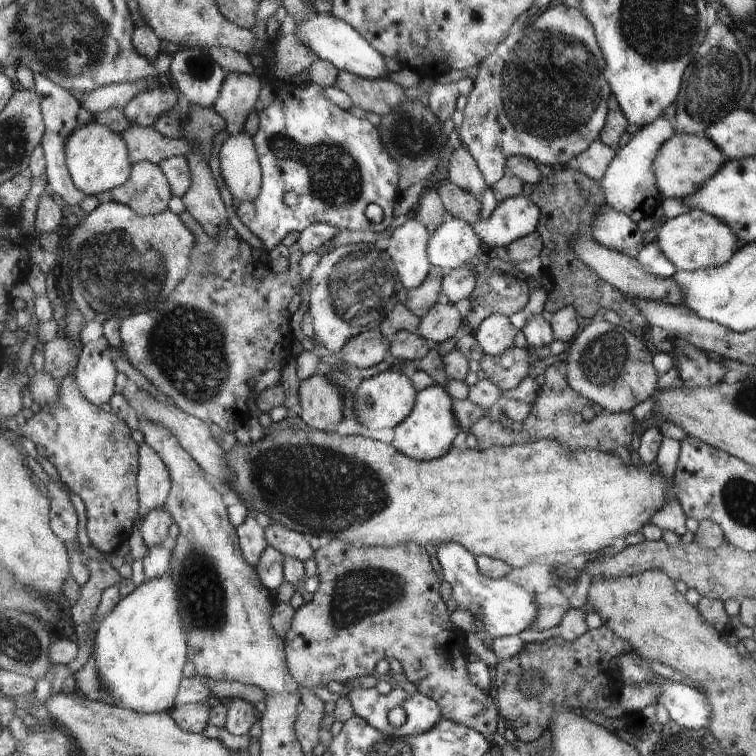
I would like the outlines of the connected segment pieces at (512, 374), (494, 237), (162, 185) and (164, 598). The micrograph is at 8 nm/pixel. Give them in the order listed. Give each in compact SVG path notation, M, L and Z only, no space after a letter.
M512 346L498 356L485 355L480 360L480 374L504 392L520 385L528 376L533 360L529 349Z
M522 194L499 202L488 219L480 219L472 226L476 226L476 234L491 249L506 248L515 240L532 234L538 222L540 208Z
M142 161L135 163L135 172L126 185L114 189L114 198L118 203L128 204L134 210L144 215L158 215L170 211L170 200L175 196L172 184L164 168L152 161Z
M168 574L146 579L98 624L96 660L112 697L142 714L173 708L179 697L184 664L190 660L188 639L180 582Z

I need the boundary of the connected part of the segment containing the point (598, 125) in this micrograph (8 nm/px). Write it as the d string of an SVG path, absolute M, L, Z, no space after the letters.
M563 2L541 13L532 26L509 34L508 40L479 66L472 92L467 96L460 133L455 138L468 146L487 186L494 186L507 176L507 162L516 155L561 168L570 158L580 156L592 144L600 142L598 134L606 124L611 89L604 75L606 70L607 60L604 60L592 22L588 22L581 9L570 8Z

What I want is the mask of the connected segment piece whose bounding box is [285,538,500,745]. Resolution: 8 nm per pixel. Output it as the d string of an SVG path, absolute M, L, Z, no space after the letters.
M332 538L329 542L325 541L322 547L315 551L315 561L317 569L319 570L319 588L313 594L312 600L304 603L296 611L291 622L291 629L285 638L287 645L287 664L290 667L291 674L299 682L298 685L309 688L310 690L314 690L316 686L327 686L330 682L342 682L344 685L346 682L352 682L352 680L360 678L360 676L373 674L376 664L382 658L388 659L393 656L403 661L405 680L412 682L420 694L427 695L428 698L433 698L439 703L440 710L442 711L442 719L463 723L464 726L479 731L480 734L483 734L488 739L491 745L494 745L494 733L497 731L496 725L500 716L498 704L495 702L493 693L485 693L481 687L476 686L471 678L470 672L467 670L468 664L464 660L468 656L465 653L467 649L467 632L464 632L461 628L460 630L456 630L450 624L450 616L448 616L448 612L444 608L444 602L440 598L440 578L442 578L443 574L438 574L430 566L430 558L428 558L426 550L420 544L416 544L416 542L406 542L406 544L400 546L354 546L354 544L342 542L338 538Z

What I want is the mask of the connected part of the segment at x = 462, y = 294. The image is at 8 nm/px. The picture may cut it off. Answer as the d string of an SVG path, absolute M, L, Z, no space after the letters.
M459 266L452 269L447 275L442 277L442 297L452 304L460 302L472 296L476 288L476 275L478 270L469 266Z

